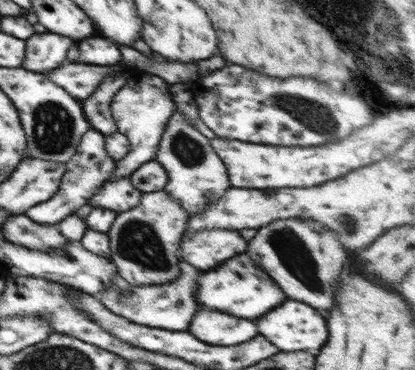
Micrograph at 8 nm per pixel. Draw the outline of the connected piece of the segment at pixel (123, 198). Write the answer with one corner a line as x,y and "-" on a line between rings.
124,176
116,180
105,182
89,200
95,208
106,208
115,212
127,212
139,204
142,192
137,190
130,181
130,177

